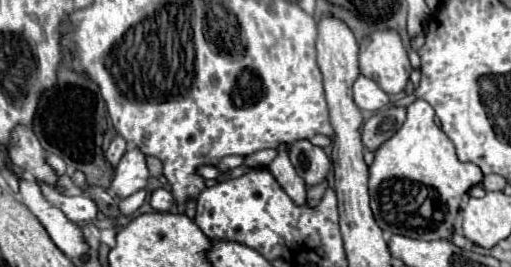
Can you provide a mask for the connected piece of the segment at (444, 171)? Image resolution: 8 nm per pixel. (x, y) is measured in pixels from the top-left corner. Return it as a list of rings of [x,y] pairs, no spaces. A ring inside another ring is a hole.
[[[417,98],[407,106],[407,120],[377,152],[369,166],[371,210],[381,230],[417,240],[447,238],[463,194],[483,180],[477,164],[461,162],[453,142],[437,126],[429,102]]]

